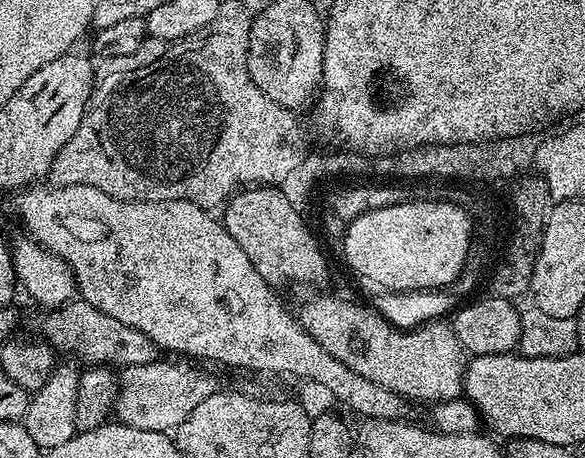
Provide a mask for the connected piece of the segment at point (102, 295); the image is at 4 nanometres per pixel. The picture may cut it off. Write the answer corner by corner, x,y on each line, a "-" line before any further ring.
81,183
80,185
68,185
67,187
56,187
53,185
31,185
25,189
19,190
17,192
16,198
18,198
18,219
20,222
26,226
25,234
29,238
34,239
40,244
44,249
51,251
56,257
60,257
67,265
72,269
74,274
74,281
76,284
76,291
81,298
85,299
88,305
92,305
96,309
100,309
100,313
108,313
108,317
116,317
116,321
124,321
124,325
132,325
132,329
140,329
140,333
144,333
146,337
151,339
160,349
165,352
176,351
180,357
189,357
194,361
202,361
198,359
211,359
214,363
228,363
232,367
243,367
246,371
267,371
270,375
295,375
298,379
311,379
314,383
319,383
326,391
331,391
344,406
350,411
355,411
358,417
362,419
397,419
401,420
402,415
406,411
406,406
408,406
408,400
404,395
397,395
392,389
384,389
384,385
376,385
376,381
368,381
368,377
360,377
360,373
356,373
352,369
348,369
348,365
344,365
340,361
336,361
336,357
332,357
332,353
328,353
328,349
324,349
308,334
307,331
302,327
302,324
298,322
297,318
289,311
284,304
278,300
279,292
275,288
269,287
264,281
264,277
260,277
260,273
256,273
256,269
252,265
252,261
248,261
248,253
244,253
244,249
240,249
240,245
236,245
236,241
232,241
230,234
226,232
225,227
222,226
221,222
217,218
214,219
209,210
205,207
197,207
195,203
189,203
188,201
160,201
159,203
129,203
128,201
120,201
116,197
108,197
108,193
100,193
100,189
92,189
87,183

